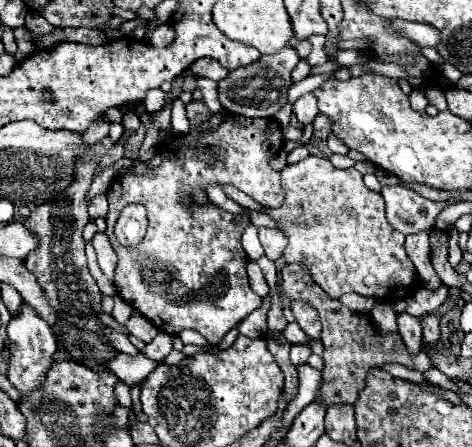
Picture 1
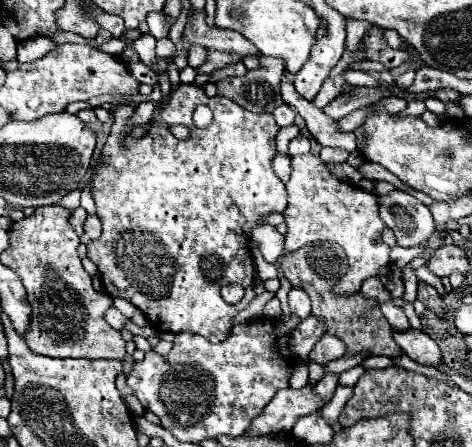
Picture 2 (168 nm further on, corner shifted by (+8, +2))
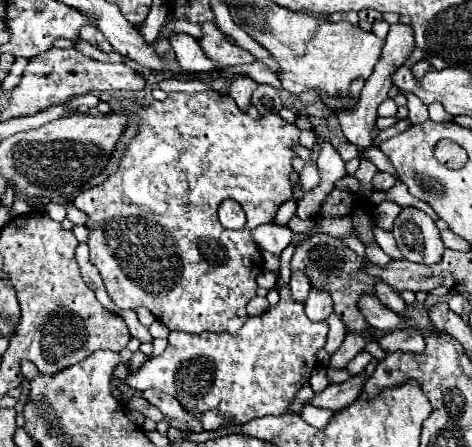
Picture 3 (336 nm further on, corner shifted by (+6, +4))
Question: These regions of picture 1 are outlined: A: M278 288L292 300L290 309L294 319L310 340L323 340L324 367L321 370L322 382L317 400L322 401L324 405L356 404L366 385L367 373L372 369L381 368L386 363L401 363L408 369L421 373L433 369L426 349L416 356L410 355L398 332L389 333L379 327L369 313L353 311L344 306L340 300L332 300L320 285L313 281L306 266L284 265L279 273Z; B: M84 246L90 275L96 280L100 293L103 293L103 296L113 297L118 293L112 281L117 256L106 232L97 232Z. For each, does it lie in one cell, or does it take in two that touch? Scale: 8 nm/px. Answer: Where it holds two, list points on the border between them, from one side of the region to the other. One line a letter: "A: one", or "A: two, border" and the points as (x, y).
A: two, border (292, 300), (306, 300), (316, 310), (321, 324), (320, 333), (322, 338)
B: two, border (91, 240), (97, 260), (96, 263), (111, 280)

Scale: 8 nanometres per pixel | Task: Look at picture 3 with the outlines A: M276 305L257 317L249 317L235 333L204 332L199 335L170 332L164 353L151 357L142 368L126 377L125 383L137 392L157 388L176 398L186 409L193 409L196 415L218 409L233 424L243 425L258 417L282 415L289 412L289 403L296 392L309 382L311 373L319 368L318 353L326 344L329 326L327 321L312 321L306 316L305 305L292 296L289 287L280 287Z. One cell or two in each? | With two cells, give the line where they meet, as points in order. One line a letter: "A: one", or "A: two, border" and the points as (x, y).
A: one

